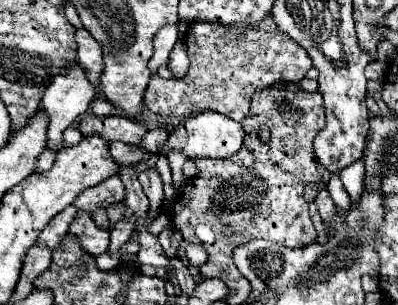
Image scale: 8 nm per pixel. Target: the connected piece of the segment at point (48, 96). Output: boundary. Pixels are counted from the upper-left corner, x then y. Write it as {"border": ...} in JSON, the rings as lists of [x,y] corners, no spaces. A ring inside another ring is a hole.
{"border":[[[80,65],[66,69],[64,77],[54,77],[46,87],[40,109],[48,117],[48,149],[58,151],[64,145],[62,133],[76,121],[78,115],[86,113],[90,103],[96,99],[94,85],[84,77]]]}

